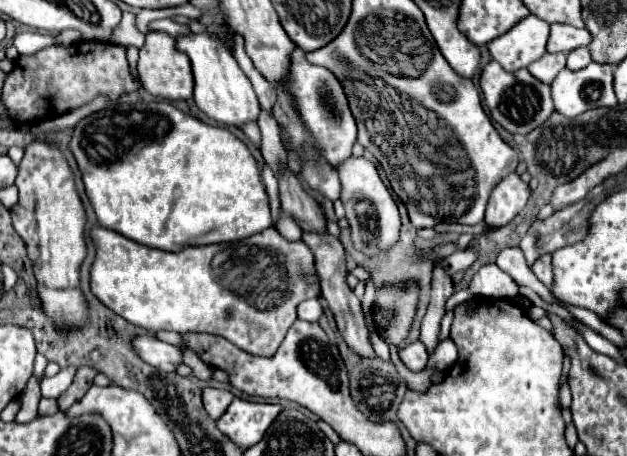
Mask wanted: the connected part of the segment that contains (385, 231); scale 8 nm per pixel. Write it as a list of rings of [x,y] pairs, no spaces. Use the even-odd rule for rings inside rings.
[[[350,157],[350,159],[342,161],[342,165],[338,165],[338,175],[340,175],[340,183],[342,183],[340,201],[346,207],[346,219],[350,221],[350,227],[352,227],[352,241],[354,241],[354,245],[360,251],[368,253],[368,255],[376,255],[378,249],[388,249],[390,245],[394,245],[398,241],[400,215],[398,215],[398,207],[396,207],[396,203],[392,199],[392,193],[386,189],[386,185],[382,183],[382,179],[378,175],[376,165],[372,161],[368,161],[368,159],[364,159],[364,157]],[[364,199],[368,199],[374,205],[376,215],[378,215],[376,217],[376,229],[380,229],[380,231],[376,231],[376,233],[380,233],[380,237],[376,235],[374,241],[368,241],[368,243],[362,239],[362,223],[360,223],[356,211],[354,211],[354,205],[358,201],[364,201]]]

